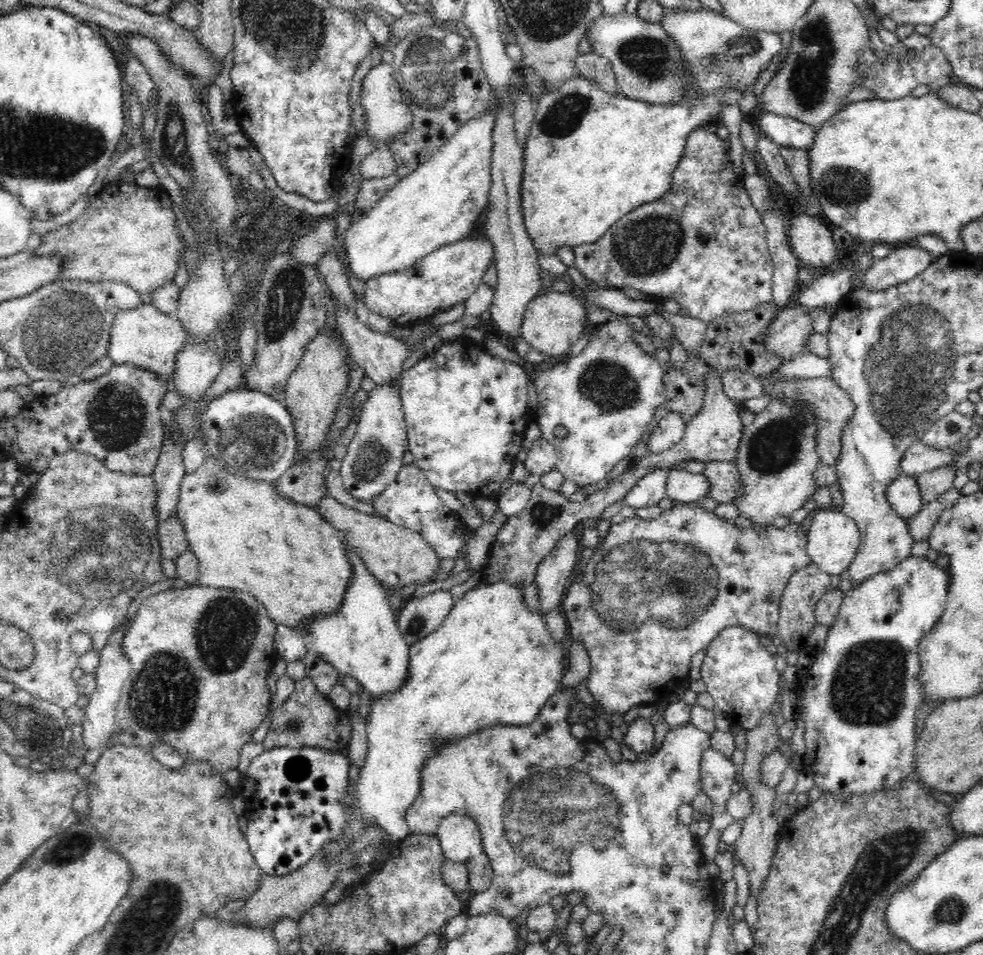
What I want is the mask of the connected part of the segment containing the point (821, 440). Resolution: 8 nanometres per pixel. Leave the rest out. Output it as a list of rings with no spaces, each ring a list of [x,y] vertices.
[[[778,371],[772,372],[770,375],[758,376],[763,384],[765,395],[770,396],[770,400],[783,398],[783,400],[789,400],[789,402],[797,400],[797,402],[807,404],[811,408],[817,424],[816,452],[820,456],[820,461],[823,465],[836,466],[843,450],[841,443],[843,430],[855,411],[853,400],[846,390],[842,390],[831,378],[778,379],[776,374],[778,374]]]

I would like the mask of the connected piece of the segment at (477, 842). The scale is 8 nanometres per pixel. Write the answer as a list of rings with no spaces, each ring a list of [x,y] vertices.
[[[450,814],[442,819],[435,833],[445,858],[452,862],[466,862],[483,853],[483,840],[471,816]]]

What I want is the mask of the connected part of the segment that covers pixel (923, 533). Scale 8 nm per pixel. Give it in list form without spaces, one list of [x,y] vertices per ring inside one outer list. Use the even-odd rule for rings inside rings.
[[[950,488],[936,500],[925,504],[915,515],[907,518],[907,527],[915,542],[928,539],[933,526],[938,522],[941,514],[954,504],[955,500],[962,495],[960,489]]]

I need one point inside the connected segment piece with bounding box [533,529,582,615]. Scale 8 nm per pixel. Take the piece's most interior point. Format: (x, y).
(554, 573)

